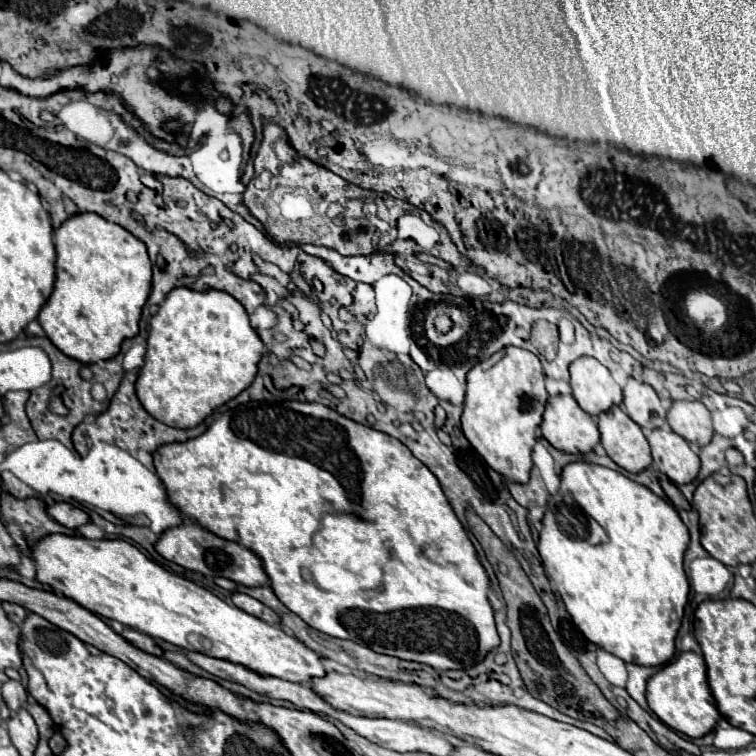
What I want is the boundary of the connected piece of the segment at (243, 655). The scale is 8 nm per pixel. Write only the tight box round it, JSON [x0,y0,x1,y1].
[27,533,325,683]

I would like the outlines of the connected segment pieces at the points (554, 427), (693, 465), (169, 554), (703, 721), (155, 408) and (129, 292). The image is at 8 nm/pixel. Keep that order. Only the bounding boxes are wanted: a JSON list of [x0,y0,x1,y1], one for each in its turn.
[[541,395,601,455],[649,419,699,485],[155,523,269,587],[647,651,721,739],[135,287,263,429],[39,213,151,365]]

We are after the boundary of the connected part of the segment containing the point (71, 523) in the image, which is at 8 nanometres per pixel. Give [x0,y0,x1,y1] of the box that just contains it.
[47,503,89,529]

